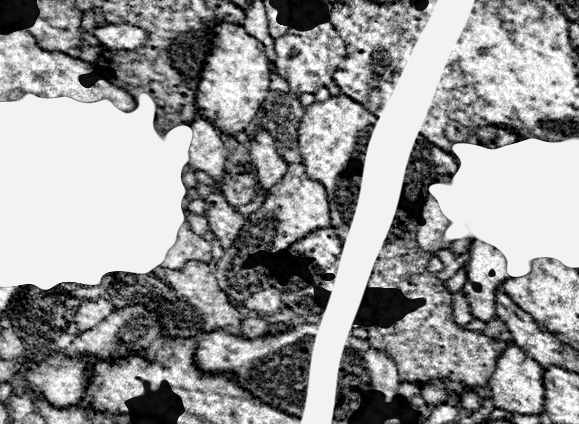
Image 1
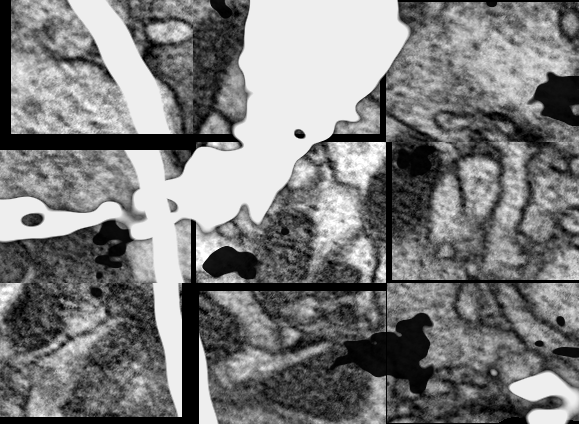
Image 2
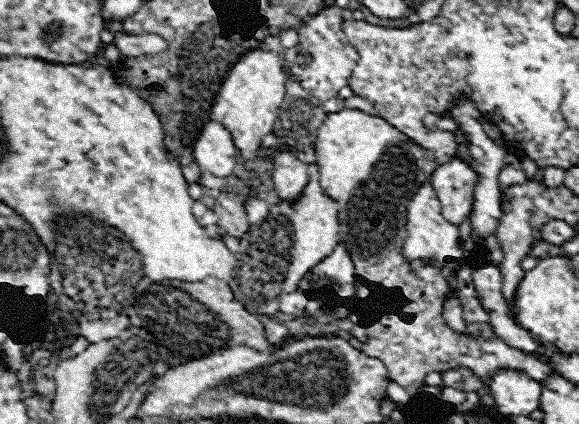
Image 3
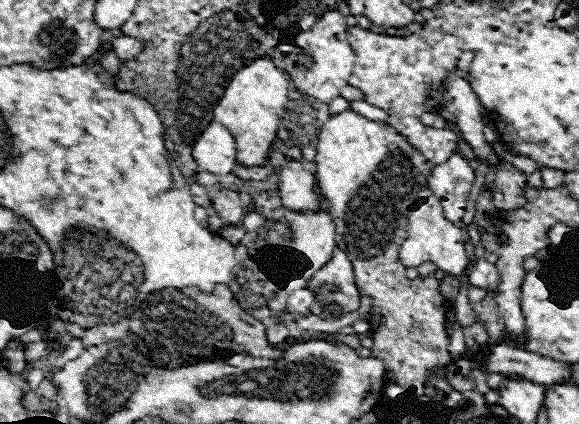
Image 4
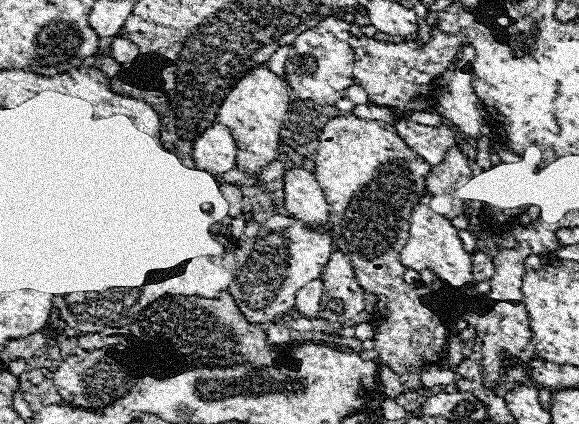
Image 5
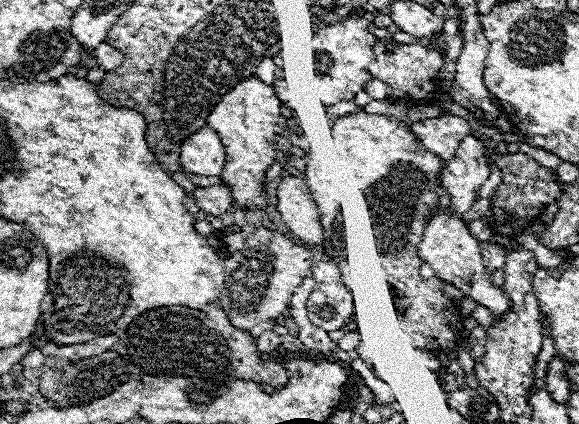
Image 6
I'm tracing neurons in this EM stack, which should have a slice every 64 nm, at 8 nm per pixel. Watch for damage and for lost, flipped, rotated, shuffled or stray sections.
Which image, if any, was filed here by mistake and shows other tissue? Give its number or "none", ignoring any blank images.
none

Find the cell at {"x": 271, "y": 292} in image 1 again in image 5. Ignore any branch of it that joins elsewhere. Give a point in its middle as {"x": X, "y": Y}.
{"x": 307, "y": 302}

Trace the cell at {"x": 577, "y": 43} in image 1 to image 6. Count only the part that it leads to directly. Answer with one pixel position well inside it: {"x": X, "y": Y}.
{"x": 578, "y": 4}

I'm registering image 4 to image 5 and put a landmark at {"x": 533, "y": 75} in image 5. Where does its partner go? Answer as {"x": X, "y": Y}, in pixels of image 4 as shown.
{"x": 533, "y": 75}

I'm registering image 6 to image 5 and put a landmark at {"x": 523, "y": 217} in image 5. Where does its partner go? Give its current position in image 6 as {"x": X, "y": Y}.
{"x": 542, "y": 210}

